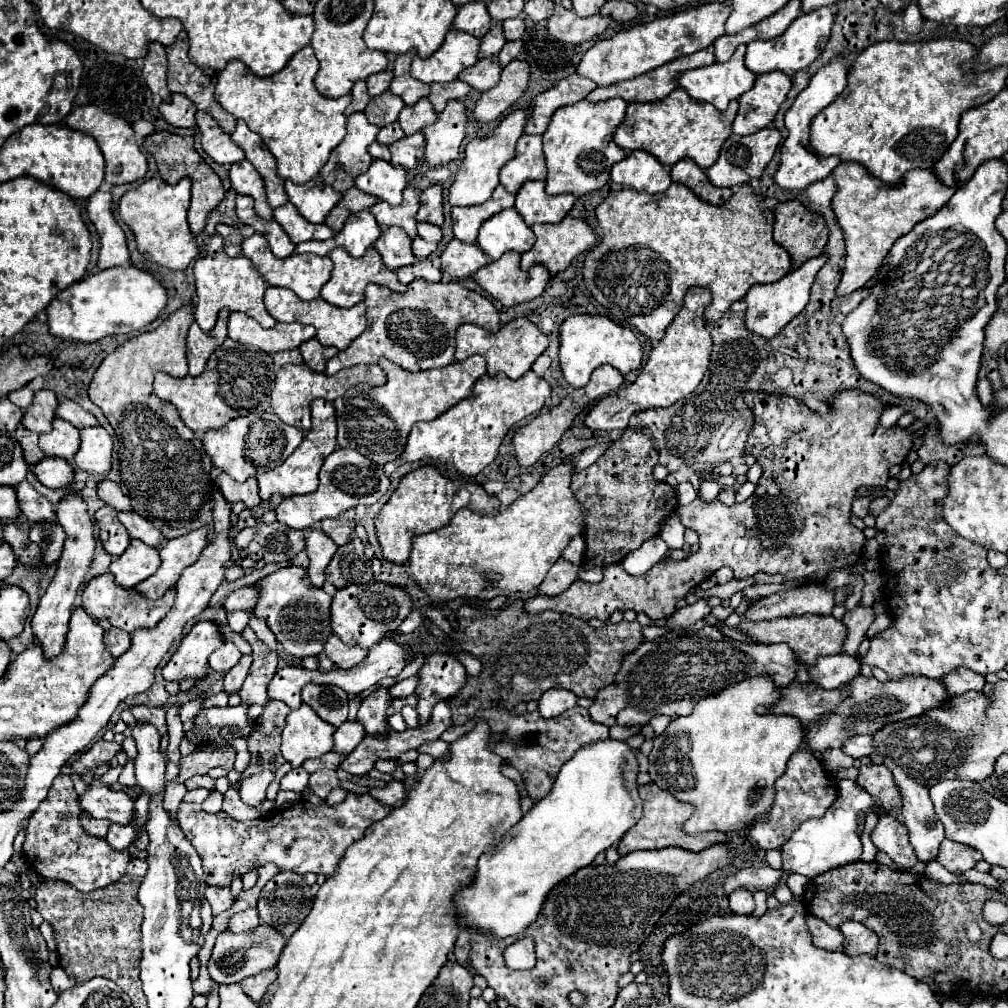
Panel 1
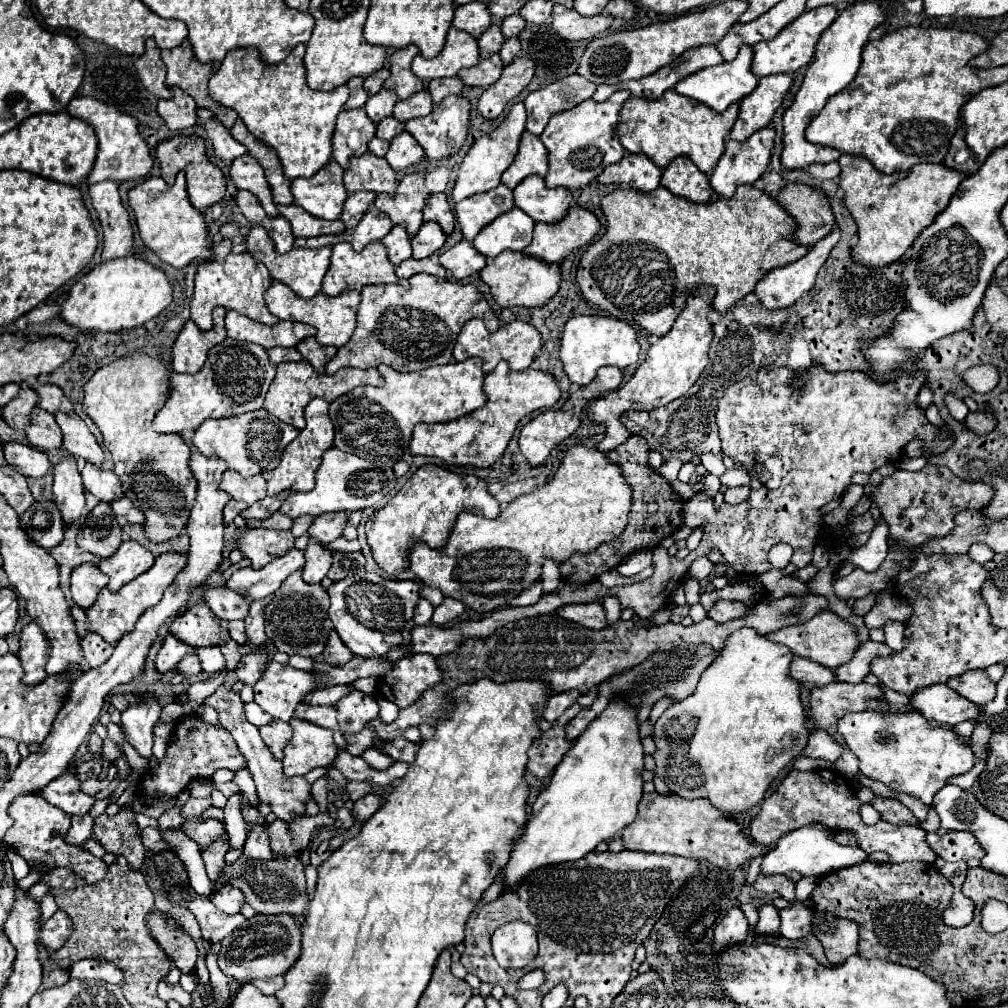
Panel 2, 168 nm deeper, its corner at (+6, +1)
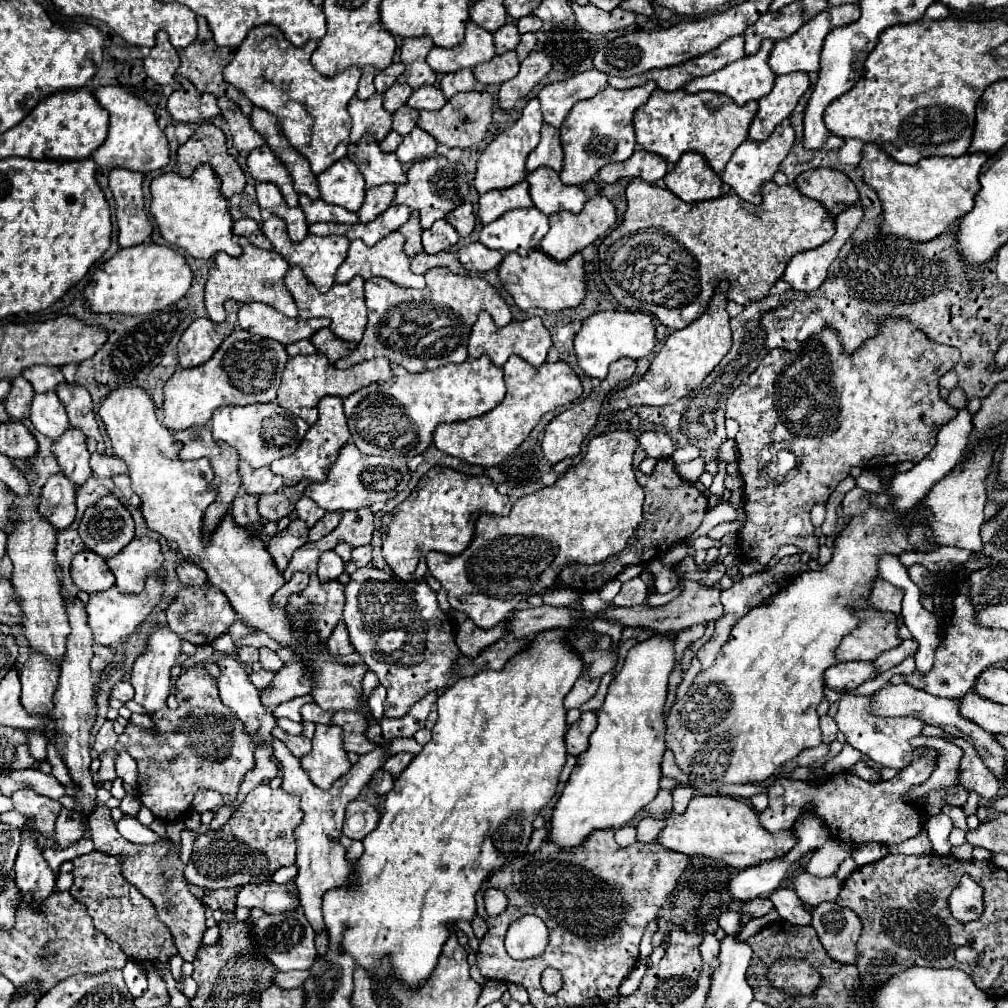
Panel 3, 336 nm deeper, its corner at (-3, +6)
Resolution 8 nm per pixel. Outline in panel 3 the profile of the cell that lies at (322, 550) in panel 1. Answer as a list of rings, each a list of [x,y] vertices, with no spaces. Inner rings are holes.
[[[328,550],[326,554],[322,554],[322,558],[318,562],[318,572],[316,572],[320,582],[336,580],[342,572],[344,572],[344,562],[334,550]]]

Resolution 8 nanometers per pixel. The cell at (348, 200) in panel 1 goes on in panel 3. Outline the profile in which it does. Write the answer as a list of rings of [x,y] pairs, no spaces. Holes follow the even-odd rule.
[[[382,184],[366,190],[366,200],[362,208],[358,210],[360,222],[372,222],[376,216],[380,216],[384,210],[388,210],[394,202],[396,186],[394,184]]]

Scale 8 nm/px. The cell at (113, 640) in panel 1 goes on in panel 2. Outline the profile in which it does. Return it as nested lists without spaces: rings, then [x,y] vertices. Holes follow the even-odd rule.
[[[87,633],[85,639],[81,641],[81,647],[83,647],[83,655],[85,655],[85,661],[89,667],[97,667],[97,665],[105,663],[115,649],[113,643],[103,641],[103,637],[99,637],[97,633]]]

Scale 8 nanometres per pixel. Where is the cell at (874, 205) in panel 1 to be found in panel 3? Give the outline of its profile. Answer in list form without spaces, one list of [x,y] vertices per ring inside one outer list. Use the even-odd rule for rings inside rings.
[[[866,144],[862,150],[864,158],[860,162],[864,170],[864,180],[878,192],[882,200],[882,210],[884,210],[884,222],[880,232],[882,234],[892,234],[892,236],[904,236],[916,242],[926,242],[942,232],[946,232],[958,218],[968,214],[974,206],[974,198],[980,190],[978,174],[982,164],[988,160],[988,154],[976,152],[976,154],[962,154],[956,158],[950,156],[932,156],[932,158],[922,158],[922,164],[900,164],[894,158],[890,158],[878,144]]]

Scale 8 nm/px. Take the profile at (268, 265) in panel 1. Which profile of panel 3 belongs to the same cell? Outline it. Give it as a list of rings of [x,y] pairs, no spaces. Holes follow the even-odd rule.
[[[272,216],[268,218],[264,224],[262,224],[262,230],[266,234],[266,238],[274,244],[274,250],[284,256],[288,260],[290,266],[300,266],[306,274],[306,278],[320,290],[320,292],[328,292],[334,284],[334,276],[336,276],[336,270],[338,266],[344,262],[346,254],[348,254],[348,246],[350,246],[350,240],[346,236],[312,236],[308,234],[302,242],[298,244],[292,244],[292,240],[288,238],[288,232],[286,232],[286,222],[278,216]]]

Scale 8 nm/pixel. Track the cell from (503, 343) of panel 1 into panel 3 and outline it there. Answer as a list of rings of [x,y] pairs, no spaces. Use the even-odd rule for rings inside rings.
[[[480,312],[478,314],[478,320],[472,328],[472,334],[470,334],[470,342],[468,342],[468,354],[470,358],[480,358],[482,354],[488,354],[490,360],[496,364],[496,366],[504,366],[504,362],[516,354],[520,358],[524,358],[526,362],[530,362],[532,366],[540,366],[546,362],[546,354],[552,346],[552,340],[550,340],[550,332],[544,328],[542,320],[540,318],[530,318],[530,320],[522,320],[522,322],[510,322],[508,326],[504,328],[498,328],[492,320],[490,314],[486,312]]]

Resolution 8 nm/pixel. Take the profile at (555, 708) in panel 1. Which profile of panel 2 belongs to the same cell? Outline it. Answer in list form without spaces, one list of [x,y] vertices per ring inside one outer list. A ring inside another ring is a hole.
[[[563,691],[563,693],[553,693],[543,709],[543,719],[547,721],[555,721],[569,705],[575,703],[575,699],[579,697],[579,691]]]

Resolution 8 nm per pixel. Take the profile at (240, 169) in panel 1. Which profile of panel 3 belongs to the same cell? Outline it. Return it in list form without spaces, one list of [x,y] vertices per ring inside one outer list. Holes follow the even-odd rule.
[[[268,144],[258,146],[250,152],[248,168],[258,182],[274,182],[280,188],[288,206],[298,206],[298,194],[292,186],[292,176],[284,168],[284,164],[278,160],[278,156],[270,150]]]

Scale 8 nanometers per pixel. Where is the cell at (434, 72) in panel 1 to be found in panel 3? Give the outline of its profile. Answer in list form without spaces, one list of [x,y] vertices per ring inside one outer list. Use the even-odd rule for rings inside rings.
[[[468,20],[464,42],[454,48],[434,46],[428,52],[428,64],[434,72],[446,74],[446,72],[458,72],[462,68],[474,68],[476,64],[488,62],[494,56],[496,52],[492,34],[474,24],[472,20]]]

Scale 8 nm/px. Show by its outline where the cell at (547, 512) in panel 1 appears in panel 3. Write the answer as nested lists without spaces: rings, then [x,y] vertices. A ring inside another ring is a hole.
[[[630,430],[600,434],[590,440],[582,462],[562,474],[552,486],[520,498],[508,516],[480,516],[472,544],[458,556],[430,552],[426,556],[428,570],[448,592],[452,610],[464,612],[480,628],[490,628],[502,622],[516,606],[532,594],[550,588],[564,566],[568,564],[598,564],[612,554],[618,554],[628,538],[642,522],[644,490],[636,482],[632,456],[638,450],[638,438]]]

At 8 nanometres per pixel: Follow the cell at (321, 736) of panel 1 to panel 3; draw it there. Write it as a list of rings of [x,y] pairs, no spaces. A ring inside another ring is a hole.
[[[316,726],[312,752],[300,760],[310,780],[322,790],[328,790],[350,770],[346,750],[342,750],[340,732],[338,726]]]

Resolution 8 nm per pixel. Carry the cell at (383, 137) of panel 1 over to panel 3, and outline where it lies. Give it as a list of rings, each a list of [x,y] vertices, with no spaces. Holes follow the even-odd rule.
[[[402,106],[398,112],[394,112],[392,130],[398,132],[400,136],[406,136],[416,126],[416,120],[418,120],[418,112],[410,106]]]

